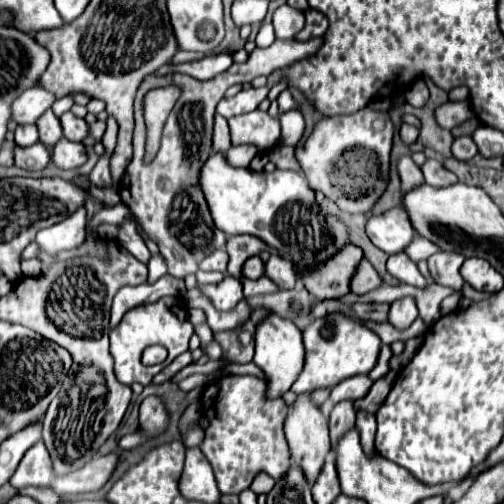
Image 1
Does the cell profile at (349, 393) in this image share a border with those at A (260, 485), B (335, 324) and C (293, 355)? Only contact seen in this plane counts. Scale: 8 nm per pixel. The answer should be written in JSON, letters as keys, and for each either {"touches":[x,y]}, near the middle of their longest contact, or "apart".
{"A":"apart","B":{"touches":[349,377]},"C":"apart"}

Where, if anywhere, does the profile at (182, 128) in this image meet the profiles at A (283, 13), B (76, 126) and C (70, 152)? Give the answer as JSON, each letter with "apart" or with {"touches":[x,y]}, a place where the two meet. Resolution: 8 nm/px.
{"A":{"touches":[285,38]},"B":"apart","C":"apart"}

